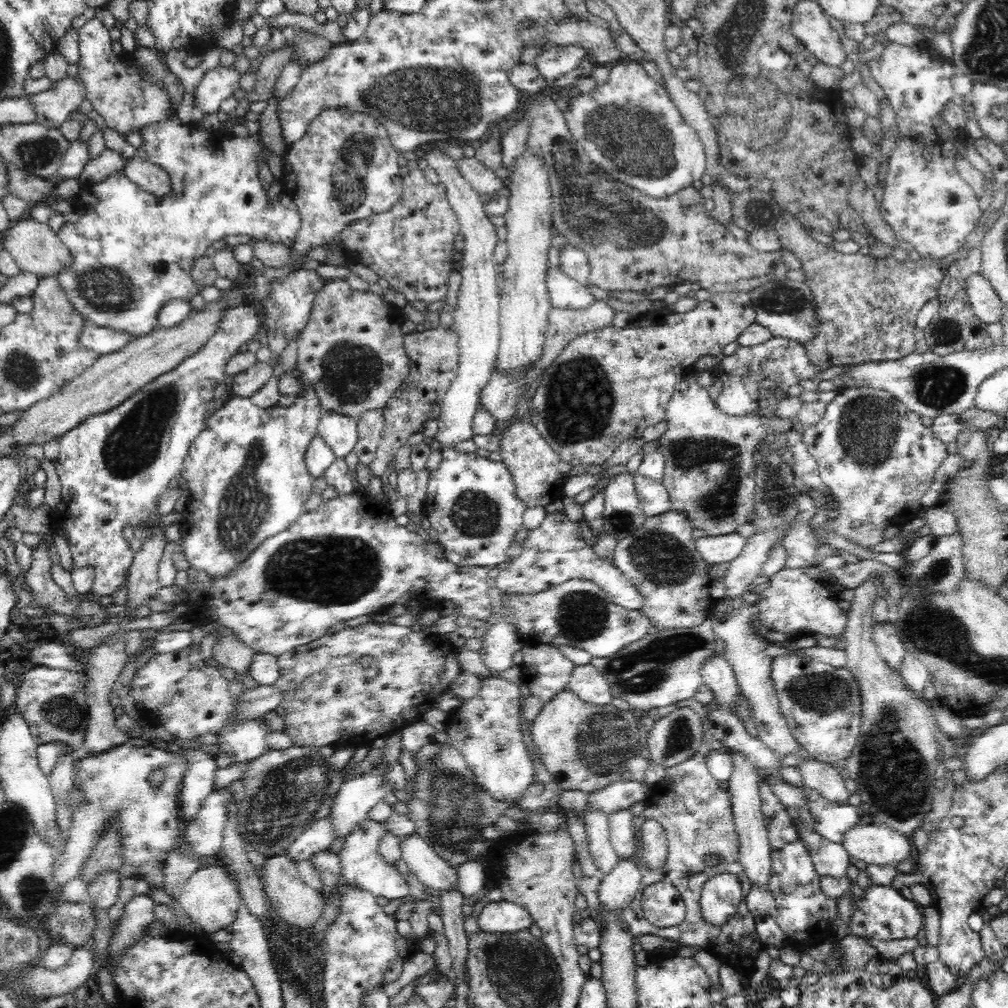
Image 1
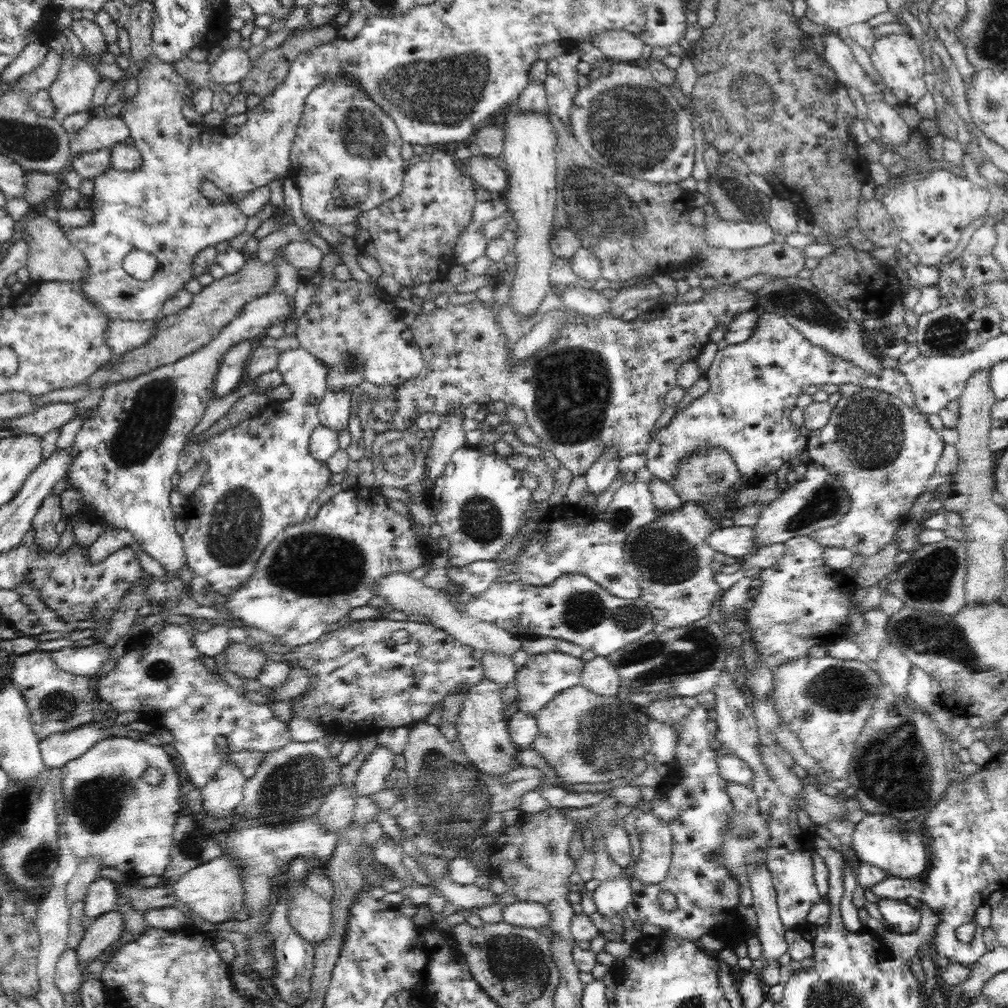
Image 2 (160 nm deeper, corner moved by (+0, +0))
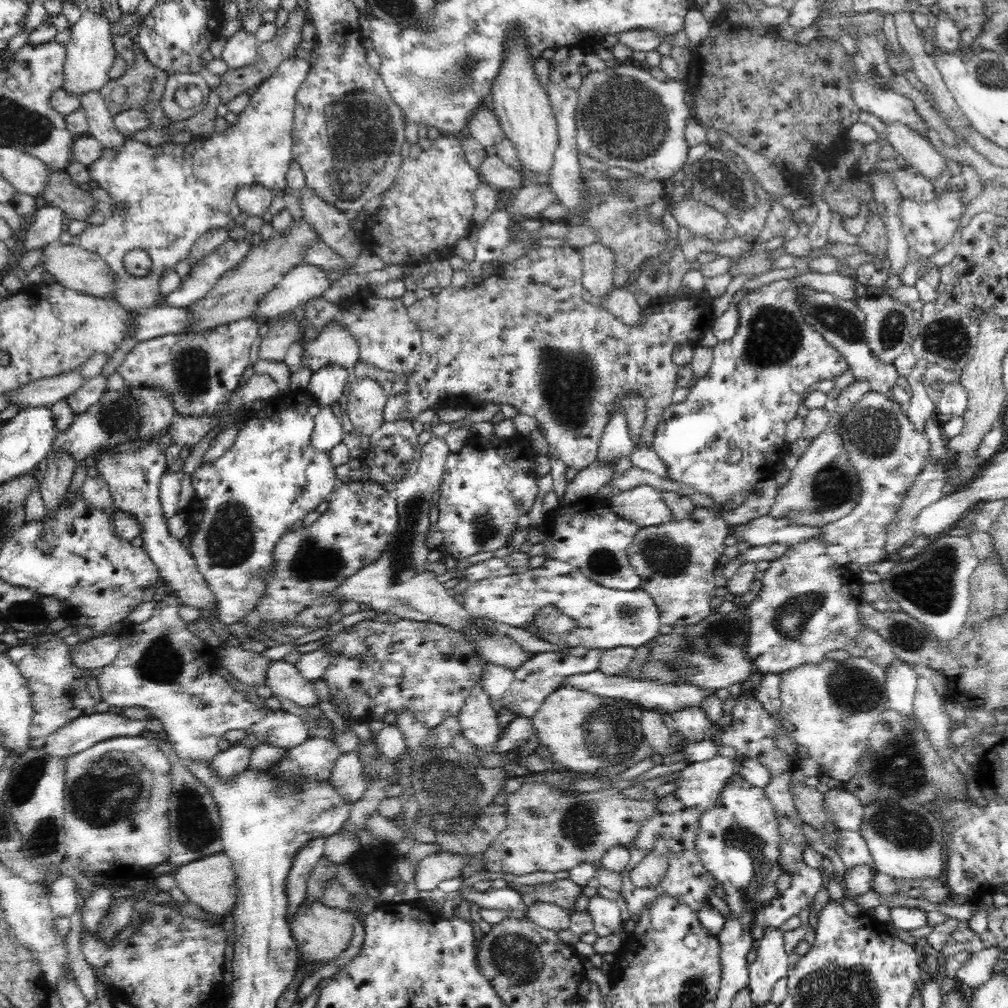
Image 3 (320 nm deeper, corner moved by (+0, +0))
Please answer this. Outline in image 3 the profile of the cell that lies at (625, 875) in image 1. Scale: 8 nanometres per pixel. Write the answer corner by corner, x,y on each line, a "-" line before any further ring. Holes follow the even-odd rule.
599,894
589,898
589,905
586,909
592,915
593,930
598,937
616,933
620,924
623,923
618,903

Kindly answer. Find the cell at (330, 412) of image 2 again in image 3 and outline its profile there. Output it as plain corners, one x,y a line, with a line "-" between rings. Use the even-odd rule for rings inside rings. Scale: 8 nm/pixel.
336,364
320,367
316,372
313,372
307,390
314,395
314,400
319,405
331,407
342,396
349,376
349,369

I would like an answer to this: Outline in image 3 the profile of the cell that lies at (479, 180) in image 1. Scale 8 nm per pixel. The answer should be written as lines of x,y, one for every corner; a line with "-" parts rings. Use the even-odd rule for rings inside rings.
497,154
486,157
486,160
480,164
478,174
484,184
502,191
510,190
514,192
525,186
522,173
506,164

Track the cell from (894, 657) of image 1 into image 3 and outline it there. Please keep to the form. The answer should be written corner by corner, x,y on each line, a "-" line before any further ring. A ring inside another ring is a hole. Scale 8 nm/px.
894,658
885,668
885,689
889,700
888,708
903,714
914,715
917,674
908,663

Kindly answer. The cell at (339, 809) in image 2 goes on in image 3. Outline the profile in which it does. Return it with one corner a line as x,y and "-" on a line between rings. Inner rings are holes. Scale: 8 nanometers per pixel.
357,751
341,753
334,765
330,783
350,804
354,804
362,798
367,782
364,779
362,762

